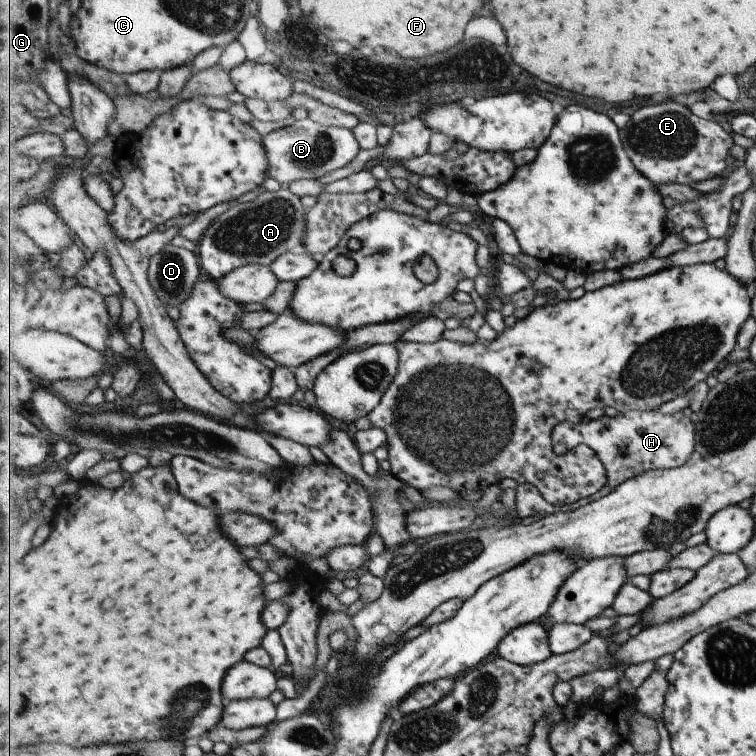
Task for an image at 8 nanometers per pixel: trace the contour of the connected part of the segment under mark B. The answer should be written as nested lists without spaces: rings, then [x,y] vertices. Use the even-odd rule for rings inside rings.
[[[309,117],[265,135],[263,141],[270,160],[270,177],[290,187],[301,179],[315,179],[348,166],[362,150],[353,129],[325,127]]]

